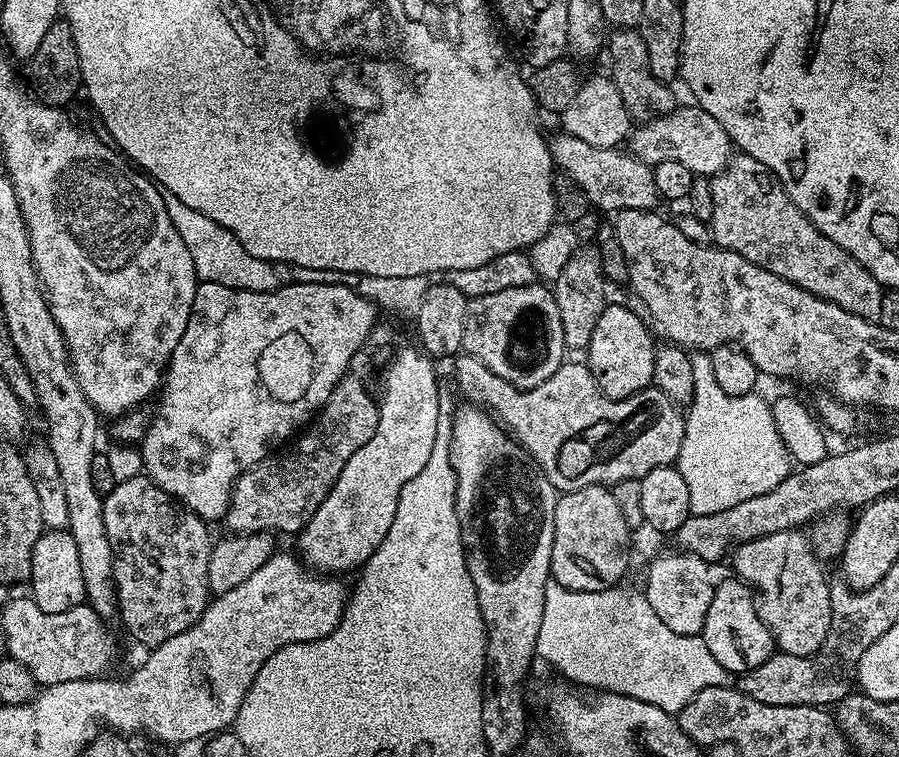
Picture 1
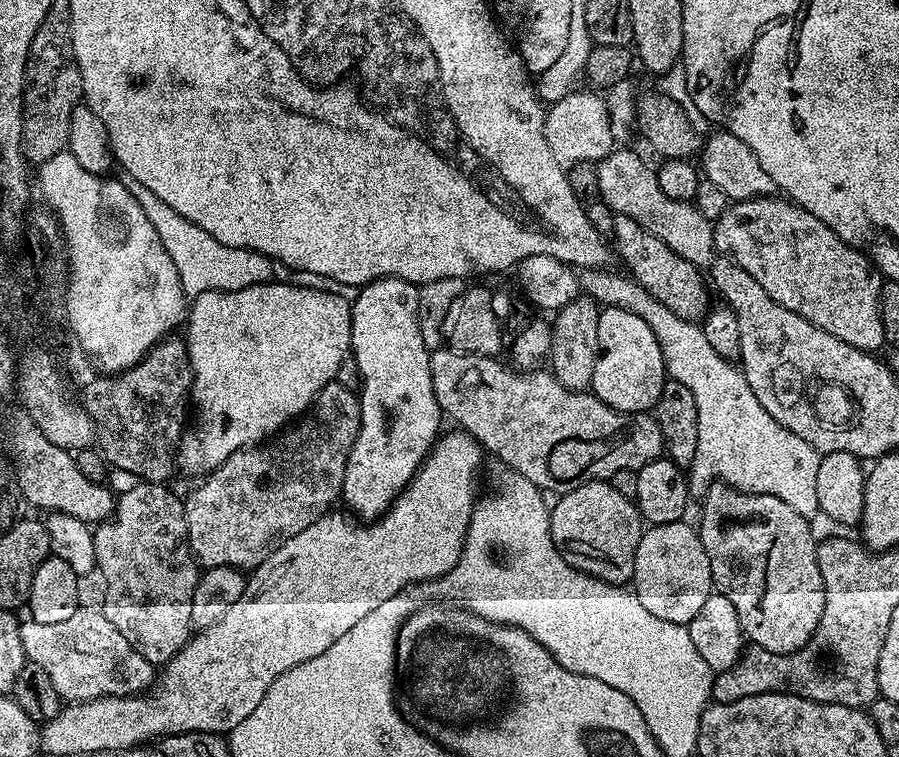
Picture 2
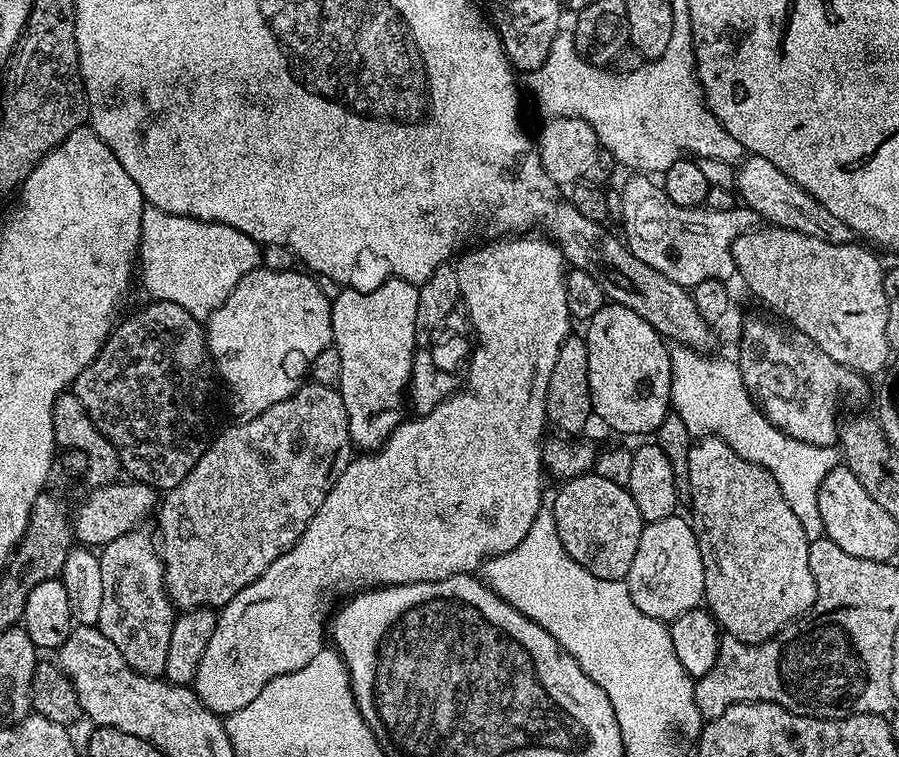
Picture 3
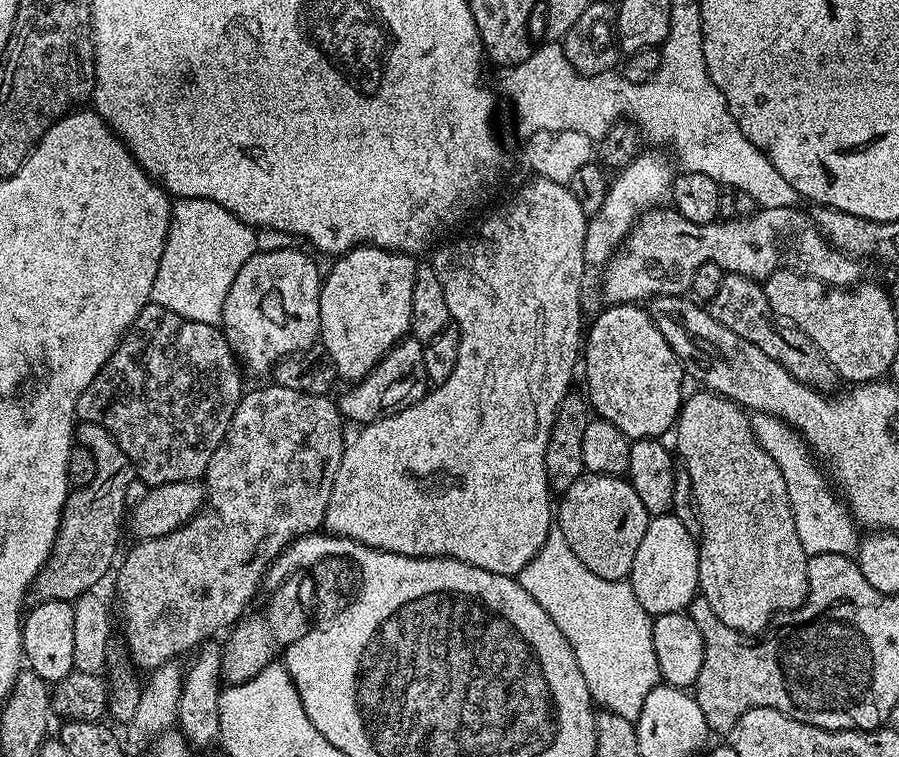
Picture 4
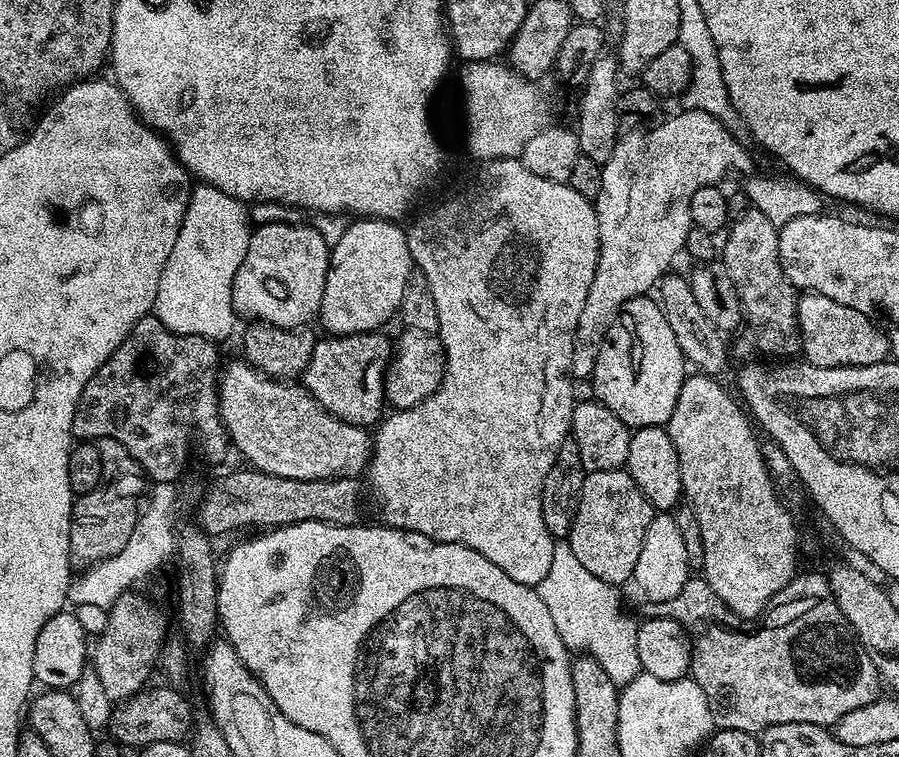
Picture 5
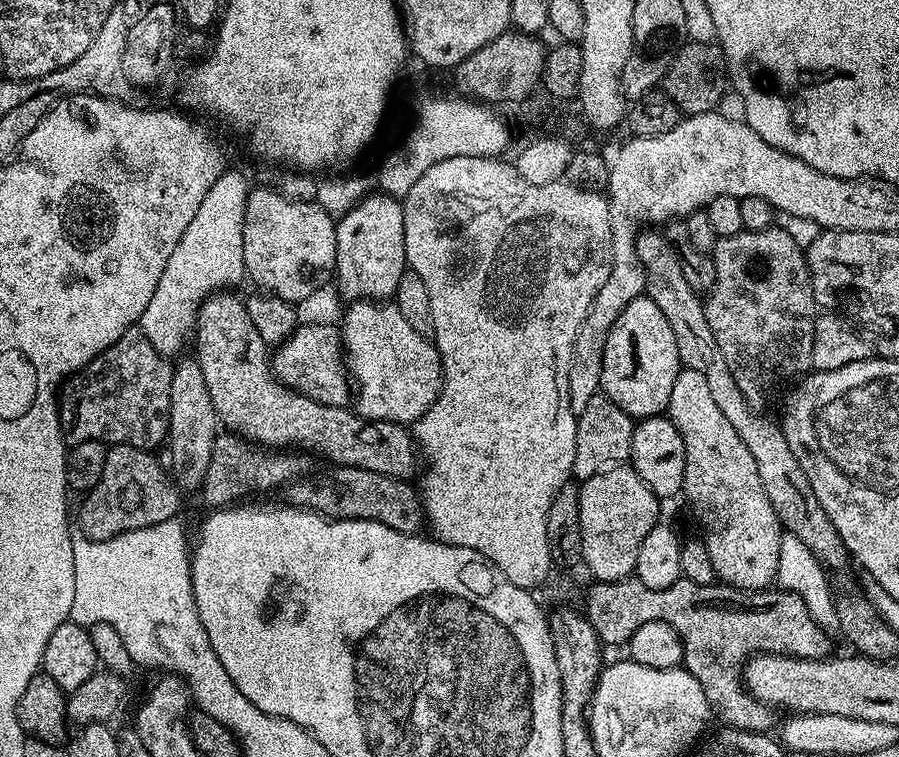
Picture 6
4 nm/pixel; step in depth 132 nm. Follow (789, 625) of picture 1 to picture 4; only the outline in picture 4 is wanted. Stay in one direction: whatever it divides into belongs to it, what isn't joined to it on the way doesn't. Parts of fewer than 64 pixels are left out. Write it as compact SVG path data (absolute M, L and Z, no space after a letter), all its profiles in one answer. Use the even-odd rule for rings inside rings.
M696 391L700 392L694 393L692 397L689 395L680 405L680 415L676 417L674 425L674 437L676 436L674 452L679 463L690 474L692 499L696 505L696 513L700 516L700 535L698 537L698 547L700 549L698 578L700 579L700 587L698 592L703 600L710 602L710 610L714 610L714 614L718 614L718 618L722 622L726 622L726 626L730 630L745 634L759 634L771 625L775 614L789 612L790 609L796 608L806 598L808 593L809 555L804 552L798 533L795 530L794 514L791 513L791 499L786 494L786 478L782 478L782 470L778 470L778 462L774 462L774 458L770 458L770 454L766 454L766 450L762 450L762 446L756 441L749 415L745 412L745 409L733 402L733 400L727 400L719 392Z

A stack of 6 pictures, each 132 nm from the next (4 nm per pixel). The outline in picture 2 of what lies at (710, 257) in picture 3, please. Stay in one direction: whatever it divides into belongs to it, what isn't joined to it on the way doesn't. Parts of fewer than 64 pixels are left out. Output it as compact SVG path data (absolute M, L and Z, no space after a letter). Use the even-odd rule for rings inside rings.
M613 150L595 167L599 199L609 204L613 212L634 218L638 226L662 238L662 242L666 242L666 246L670 246L674 254L686 258L686 262L696 265L701 270L709 267L716 247L712 233L713 221L706 219L696 209L695 203L674 202L674 198L666 198L666 194L662 194L662 186L658 186L656 168L653 165L648 165L636 152Z

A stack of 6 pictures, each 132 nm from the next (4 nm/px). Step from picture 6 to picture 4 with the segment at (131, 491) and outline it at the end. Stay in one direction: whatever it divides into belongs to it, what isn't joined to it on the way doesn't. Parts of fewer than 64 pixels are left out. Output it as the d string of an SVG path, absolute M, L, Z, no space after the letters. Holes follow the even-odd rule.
M77 423L74 436L79 447L88 448L90 454L94 454L94 462L98 462L98 474L94 474L94 482L90 482L90 486L69 491L68 501L64 504L64 513L60 515L60 529L52 553L32 583L31 591L34 596L36 592L37 601L75 602L82 593L93 591L97 587L95 584L108 571L109 573L113 571L114 561L117 559L120 522L126 518L126 505L130 500L128 487L134 478L132 463L114 437L102 426Z

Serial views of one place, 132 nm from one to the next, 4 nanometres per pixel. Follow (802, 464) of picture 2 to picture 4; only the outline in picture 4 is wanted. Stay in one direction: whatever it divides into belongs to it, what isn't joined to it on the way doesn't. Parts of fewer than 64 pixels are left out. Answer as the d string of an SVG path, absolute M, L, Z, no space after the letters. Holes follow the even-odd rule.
M756 414L751 417L750 423L756 441L766 454L770 454L770 458L774 458L774 462L778 462L778 470L782 470L782 478L786 478L786 494L791 499L795 530L804 552L809 556L824 553L853 555L860 543L855 521L847 507L835 496L803 437L779 416Z

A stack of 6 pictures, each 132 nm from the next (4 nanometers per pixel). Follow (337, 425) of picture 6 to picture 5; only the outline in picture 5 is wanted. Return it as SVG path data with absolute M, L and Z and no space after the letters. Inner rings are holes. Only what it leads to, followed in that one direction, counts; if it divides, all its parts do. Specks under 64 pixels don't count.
M244 358L223 365L218 376L220 417L233 449L249 460L257 472L291 480L339 480L356 478L367 469L372 458L372 436L367 427L339 420L313 398L307 388L296 382L272 379L252 367Z

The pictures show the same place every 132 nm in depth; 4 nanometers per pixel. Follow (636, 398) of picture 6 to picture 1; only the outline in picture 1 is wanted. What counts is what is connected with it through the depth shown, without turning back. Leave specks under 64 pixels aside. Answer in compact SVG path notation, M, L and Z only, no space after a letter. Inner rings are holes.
M609 303L602 310L602 318L598 318L598 326L594 326L586 349L586 363L601 392L611 400L633 396L652 384L656 348L652 344L653 333L644 323L641 316L631 312L623 303Z

